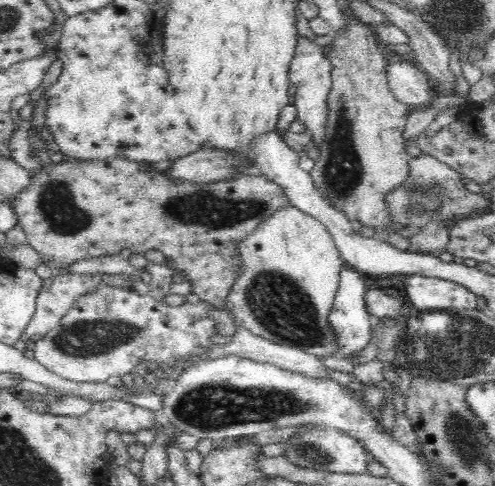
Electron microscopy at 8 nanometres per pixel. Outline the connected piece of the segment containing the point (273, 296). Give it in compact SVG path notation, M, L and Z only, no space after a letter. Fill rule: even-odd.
M291 205L266 218L252 234L237 244L237 251L242 257L244 272L234 282L228 294L226 310L215 307L210 310L218 335L232 337L236 333L236 326L239 326L275 344L302 349L317 357L338 356L338 336L330 325L329 313L333 308L340 274L346 262L341 258L328 229L318 219Z

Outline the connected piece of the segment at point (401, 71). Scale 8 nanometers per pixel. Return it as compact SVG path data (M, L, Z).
M394 56L387 63L386 76L396 100L410 106L412 111L428 106L436 96L428 75L411 61L411 56Z

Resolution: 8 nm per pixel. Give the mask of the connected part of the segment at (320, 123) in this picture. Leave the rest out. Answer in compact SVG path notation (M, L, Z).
M300 35L289 68L289 80L296 87L293 105L297 108L297 119L312 132L311 140L318 149L324 142L324 130L328 120L328 96L332 90L332 62L326 51L327 49Z

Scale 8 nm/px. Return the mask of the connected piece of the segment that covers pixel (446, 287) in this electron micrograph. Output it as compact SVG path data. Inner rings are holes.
M412 275L405 281L406 301L417 310L478 309L479 296L448 279Z

